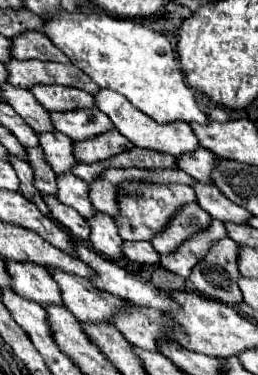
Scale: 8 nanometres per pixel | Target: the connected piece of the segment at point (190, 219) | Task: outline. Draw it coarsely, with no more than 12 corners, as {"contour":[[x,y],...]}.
{"contour":[[185,204],[167,230],[151,238],[159,254],[169,254],[211,216],[201,206]]}

